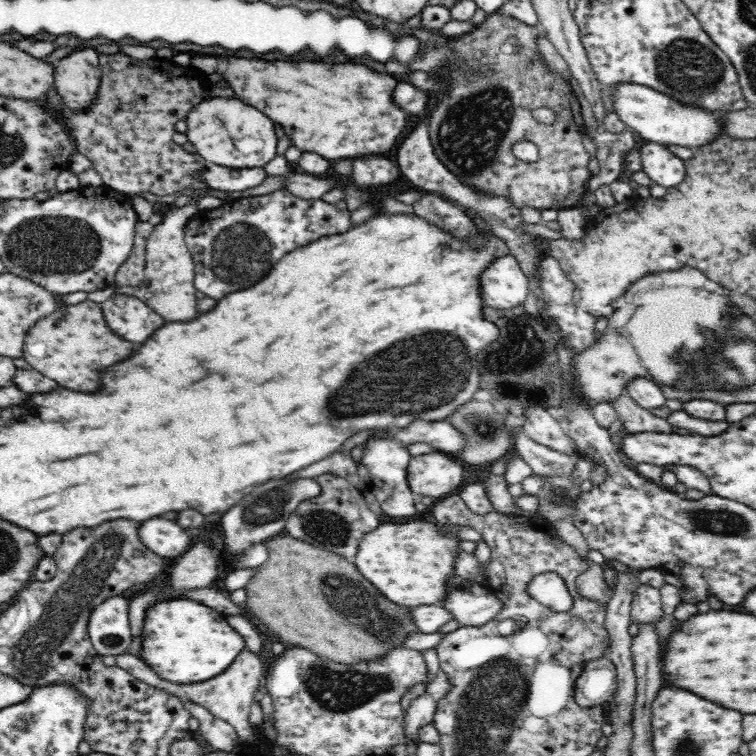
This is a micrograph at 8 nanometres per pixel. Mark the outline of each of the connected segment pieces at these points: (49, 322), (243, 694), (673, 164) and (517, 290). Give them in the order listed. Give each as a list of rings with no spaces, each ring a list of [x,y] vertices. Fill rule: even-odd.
[[[84,300],[82,304],[62,306],[56,312],[40,318],[26,334],[22,356],[28,364],[32,364],[34,370],[46,378],[52,378],[56,386],[64,386],[68,390],[96,390],[96,382],[100,382],[100,370],[106,370],[108,366],[128,358],[134,350],[136,346],[116,338],[116,334],[104,326],[102,310],[92,310],[92,300]]]
[[[248,646],[240,650],[240,654],[234,658],[232,666],[228,666],[228,670],[224,670],[224,674],[218,674],[216,678],[212,678],[208,682],[198,682],[198,684],[172,684],[160,680],[148,666],[144,666],[144,662],[139,657],[134,656],[131,652],[114,656],[114,658],[116,659],[115,665],[134,676],[134,678],[153,687],[166,690],[170,694],[182,697],[182,699],[188,699],[202,705],[215,717],[225,720],[236,729],[241,745],[246,745],[250,749],[258,749],[258,753],[262,753],[262,744],[255,740],[254,729],[248,721],[248,716],[250,716],[250,708],[255,702],[254,694],[260,690],[260,684],[262,684],[262,679],[266,675],[259,654],[252,652]]]
[[[646,142],[640,148],[639,153],[641,171],[646,173],[650,181],[667,189],[684,180],[686,176],[684,160],[660,143]]]
[[[512,253],[494,257],[477,278],[479,295],[490,308],[505,310],[511,315],[511,308],[526,298],[526,273]]]

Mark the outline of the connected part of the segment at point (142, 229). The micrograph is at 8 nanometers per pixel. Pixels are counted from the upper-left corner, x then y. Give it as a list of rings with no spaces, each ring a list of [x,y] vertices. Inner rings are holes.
[[[139,220],[135,227],[134,246],[132,247],[130,256],[120,265],[116,273],[115,287],[138,287],[145,282],[146,245],[153,226],[147,220]]]

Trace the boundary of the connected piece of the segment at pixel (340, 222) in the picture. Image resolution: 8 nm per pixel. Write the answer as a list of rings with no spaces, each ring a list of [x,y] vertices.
[[[282,188],[270,194],[254,198],[240,198],[226,201],[217,209],[200,210],[195,216],[190,218],[190,224],[186,228],[184,238],[187,248],[194,261],[195,279],[194,285],[198,292],[206,294],[208,298],[220,300],[222,296],[236,292],[236,290],[246,290],[260,282],[266,276],[268,264],[278,262],[286,252],[290,254],[302,246],[306,246],[318,238],[324,236],[336,236],[344,234],[352,228],[350,213],[347,210],[340,211],[336,205],[320,200],[304,200],[296,198],[287,190]]]

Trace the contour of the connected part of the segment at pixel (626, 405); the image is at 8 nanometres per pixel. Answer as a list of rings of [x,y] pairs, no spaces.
[[[626,394],[608,404],[613,404],[618,412],[618,419],[624,421],[624,433],[656,432],[674,434],[677,432],[664,418],[653,416],[650,414],[649,410],[639,406]]]

